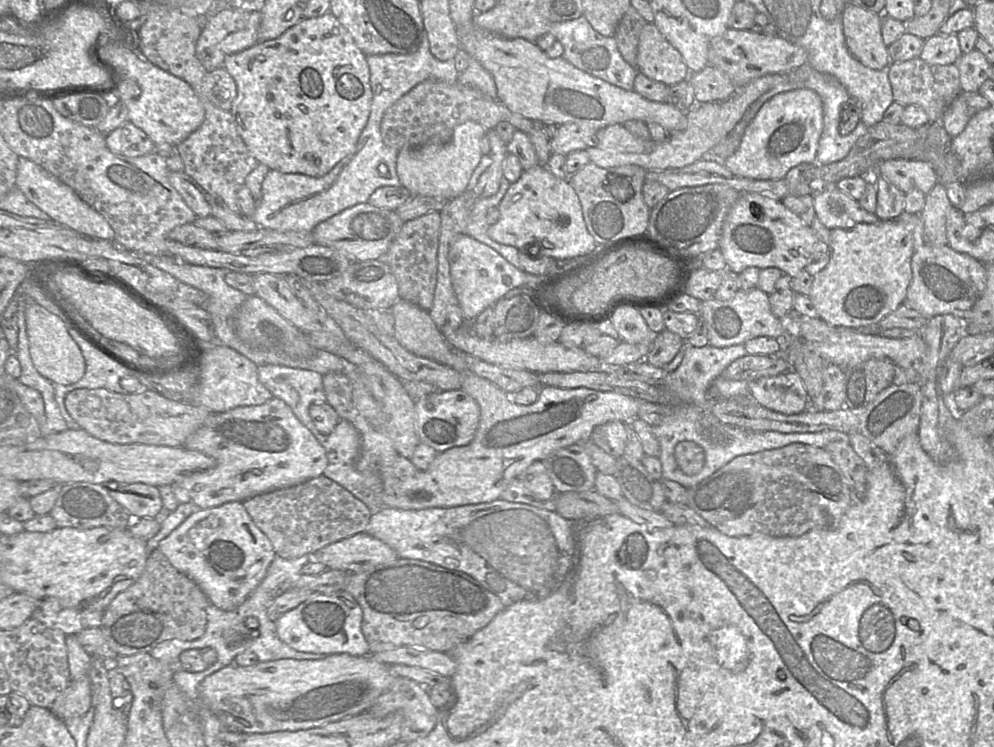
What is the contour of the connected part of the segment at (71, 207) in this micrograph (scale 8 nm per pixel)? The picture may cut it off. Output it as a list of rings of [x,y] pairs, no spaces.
[[[19,156],[15,187],[53,222],[91,238],[115,240],[113,229],[102,215],[84,202],[69,186],[33,161]]]

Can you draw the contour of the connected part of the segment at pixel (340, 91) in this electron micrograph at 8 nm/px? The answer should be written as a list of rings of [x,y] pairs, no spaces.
[[[331,12],[314,18],[303,18],[275,39],[258,42],[252,47],[228,55],[221,67],[229,73],[236,84],[237,95],[229,112],[233,117],[237,133],[258,163],[266,165],[270,170],[282,173],[298,173],[311,177],[322,177],[355,149],[371,112],[370,70],[366,55],[358,48],[350,33]]]

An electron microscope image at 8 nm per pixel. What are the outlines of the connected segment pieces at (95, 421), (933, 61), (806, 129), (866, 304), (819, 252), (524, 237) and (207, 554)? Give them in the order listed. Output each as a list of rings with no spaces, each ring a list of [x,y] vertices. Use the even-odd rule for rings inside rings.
[[[103,388],[77,389],[70,392],[66,396],[65,406],[69,415],[74,419],[74,421],[80,426],[82,430],[86,431],[89,435],[99,440],[102,440],[104,442],[111,443],[111,444],[144,444],[144,445],[169,446],[169,447],[183,446],[187,438],[190,435],[192,435],[211,414],[218,414],[218,413],[211,413],[207,408],[199,407],[198,405],[191,405],[188,403],[180,403],[177,401],[168,400],[163,396],[159,395],[158,393],[152,392],[149,390],[146,390],[143,393],[139,393],[139,394],[125,395],[125,394],[110,392]]]
[[[940,33],[926,39],[919,58],[931,65],[957,64],[962,56],[956,34]]]
[[[798,88],[779,93],[760,108],[746,127],[737,150],[722,161],[737,176],[758,180],[782,179],[789,170],[801,163],[816,164],[816,154],[822,130],[823,104],[820,96],[814,90]]]
[[[899,219],[878,221],[876,223],[856,223],[847,228],[830,229],[830,259],[824,269],[813,276],[812,288],[809,298],[812,301],[819,317],[832,326],[842,326],[853,329],[862,329],[877,324],[882,318],[893,312],[904,303],[907,290],[912,280],[913,233],[909,225]]]
[[[741,192],[728,213],[718,249],[724,256],[727,268],[734,273],[739,274],[748,267],[776,267],[791,278],[829,253],[829,246],[817,237],[810,226],[787,209],[781,200],[751,192]]]
[[[538,164],[524,170],[520,178],[511,183],[497,208],[500,212],[499,219],[489,226],[487,233],[492,240],[500,244],[528,250],[534,256],[548,256],[554,259],[580,256],[590,252],[597,245],[586,228],[579,198],[568,179],[555,177],[545,166]]]
[[[239,501],[192,513],[159,542],[157,549],[199,586],[210,603],[224,611],[236,609],[252,594],[275,557],[271,541]]]

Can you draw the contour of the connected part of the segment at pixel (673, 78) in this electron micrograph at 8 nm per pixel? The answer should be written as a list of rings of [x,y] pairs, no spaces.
[[[646,23],[641,30],[636,67],[650,79],[667,86],[688,79],[690,74],[680,52],[661,34],[654,23]]]

